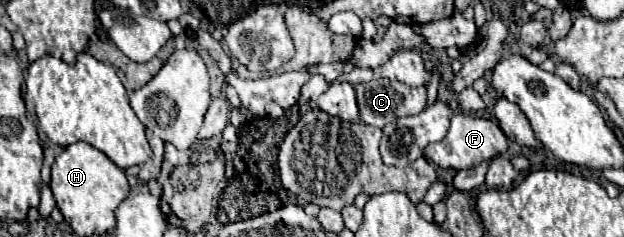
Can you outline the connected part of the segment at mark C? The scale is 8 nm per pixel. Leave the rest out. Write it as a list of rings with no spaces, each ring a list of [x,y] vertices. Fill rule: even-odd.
[[[375,79],[355,85],[355,91],[361,121],[373,127],[383,127],[427,107],[427,87],[409,87],[399,81]]]

